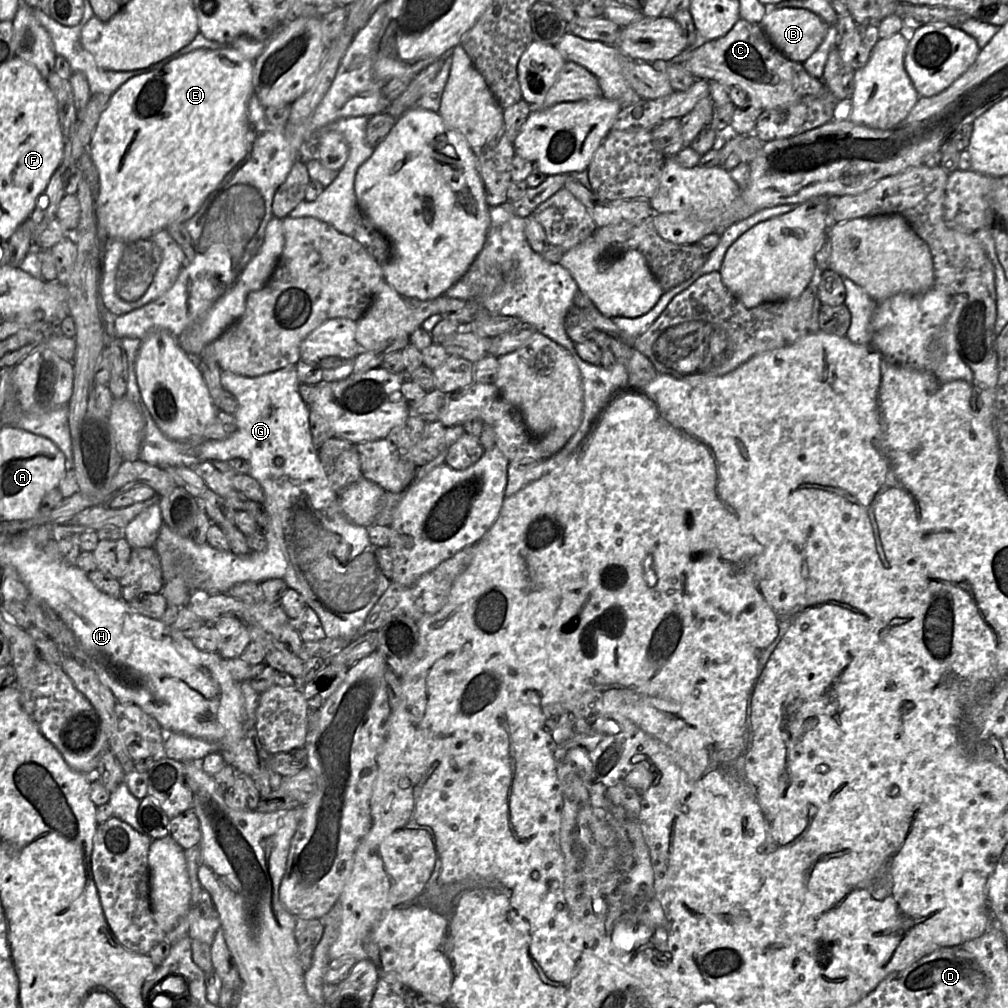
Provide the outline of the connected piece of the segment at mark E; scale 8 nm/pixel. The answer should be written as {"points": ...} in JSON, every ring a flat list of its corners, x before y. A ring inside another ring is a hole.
{"points":[[231,45,218,49,200,48,171,60,161,68,129,79,112,94,107,107,100,115,88,146,88,152,99,174,99,188,95,197,94,211,102,242,118,239,131,243,140,239,149,239,172,223,185,222,200,209,209,194,249,151,252,131,248,121,247,107,253,95,253,68,254,61,247,59]]}

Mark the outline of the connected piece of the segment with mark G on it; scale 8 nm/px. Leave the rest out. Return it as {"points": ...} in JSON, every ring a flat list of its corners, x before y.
{"points":[[296,364,258,376,242,376,229,371,221,372,224,389,237,399,238,407,233,414,237,428,225,439,177,441,197,460,229,461,242,457,250,462,250,475,263,488,264,507,268,525,264,531,267,546,263,551,237,555,232,550,221,551,210,544,198,544,192,537,182,537,175,530,163,525,154,544,162,566,164,586,161,593,169,605,181,607,202,594,226,593,234,584,280,578,288,587,298,591,319,617,325,634,330,638,348,638,365,623,371,609,388,586,376,556,376,547,370,542,366,527,351,522,343,513,338,492,332,487,319,450,313,443,310,427,310,410,301,397,298,387]]}

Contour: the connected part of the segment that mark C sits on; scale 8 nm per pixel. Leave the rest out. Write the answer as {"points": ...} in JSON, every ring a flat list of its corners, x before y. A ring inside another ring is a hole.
{"points":[[739,19,726,35,706,41,699,46,692,46,672,61,680,61,695,80,718,81,728,87,740,86,746,92,747,100,763,110,790,104,804,96,818,95,826,90,822,80,810,75,802,63,790,60,774,47,761,24,743,19]]}

